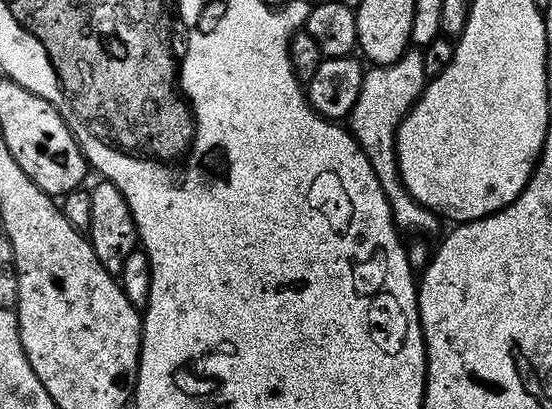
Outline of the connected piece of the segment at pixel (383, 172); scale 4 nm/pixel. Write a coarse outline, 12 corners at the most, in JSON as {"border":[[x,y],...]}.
{"border":[[422,51],[364,71],[349,117],[411,238],[440,217],[401,182],[397,130],[428,79]]}

